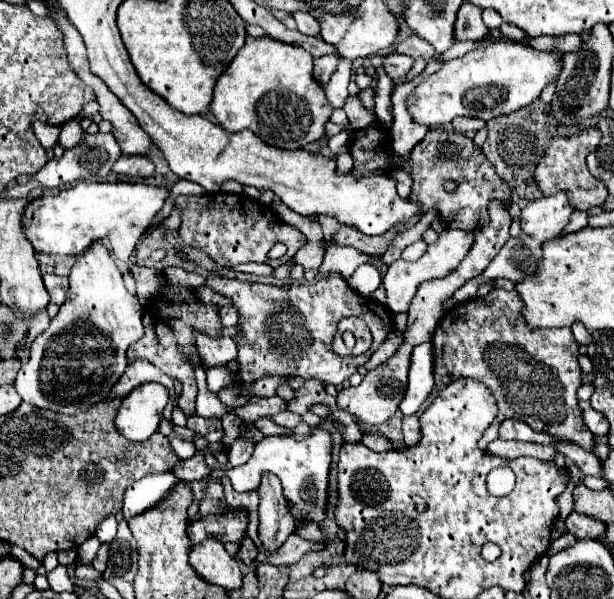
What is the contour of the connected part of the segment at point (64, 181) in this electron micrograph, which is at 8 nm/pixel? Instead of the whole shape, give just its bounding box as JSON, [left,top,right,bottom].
[16,133,122,187]

